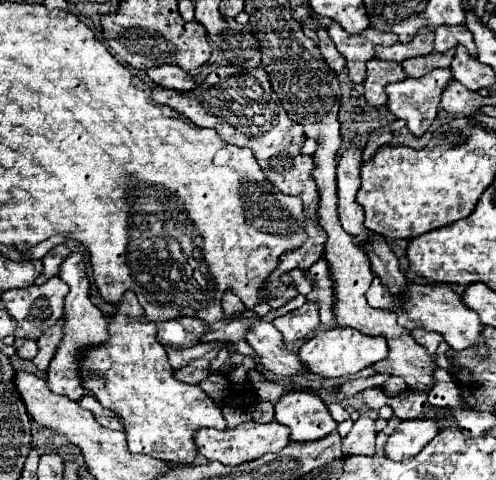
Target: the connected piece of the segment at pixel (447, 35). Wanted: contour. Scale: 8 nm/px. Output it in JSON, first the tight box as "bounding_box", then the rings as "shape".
{"bounding_box":[434,25,476,55],"shape":[[[458,25],[458,27],[438,27],[434,31],[436,39],[434,39],[434,51],[442,53],[442,51],[448,51],[456,45],[464,45],[468,49],[470,55],[476,55],[476,45],[474,45],[474,37],[472,33],[466,29],[466,25]]]}

